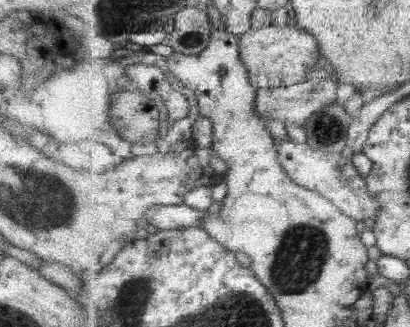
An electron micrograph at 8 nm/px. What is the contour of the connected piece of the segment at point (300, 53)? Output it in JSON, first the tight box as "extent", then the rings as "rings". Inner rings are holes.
{"extent":[239,26,319,89],"rings":[[[267,26],[240,35],[239,54],[247,65],[253,85],[258,89],[288,87],[307,81],[307,75],[319,62],[318,40],[299,26]]]}

